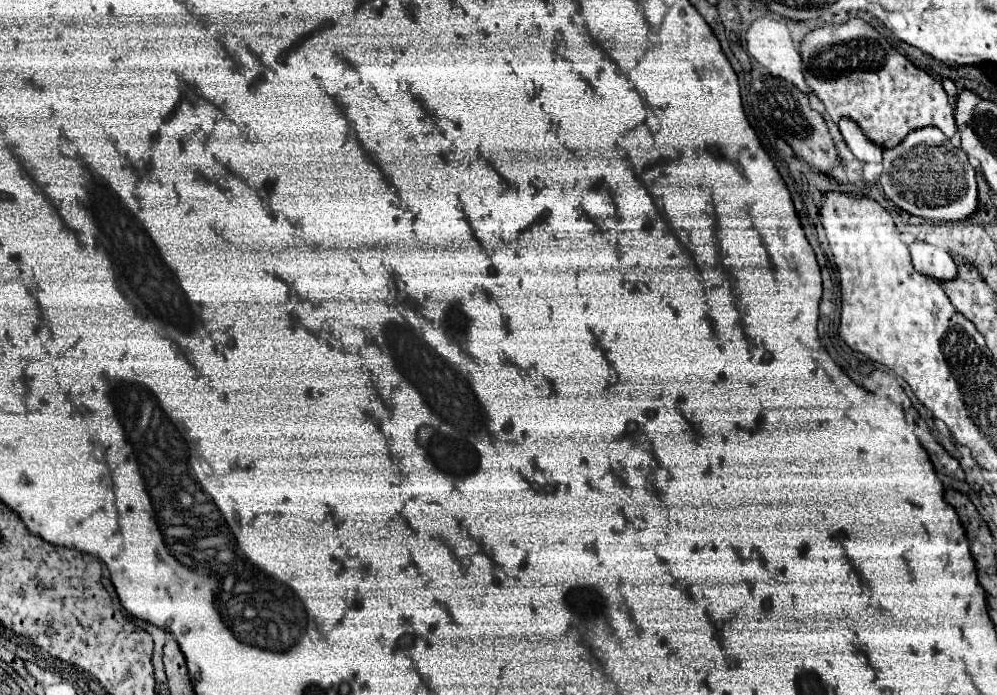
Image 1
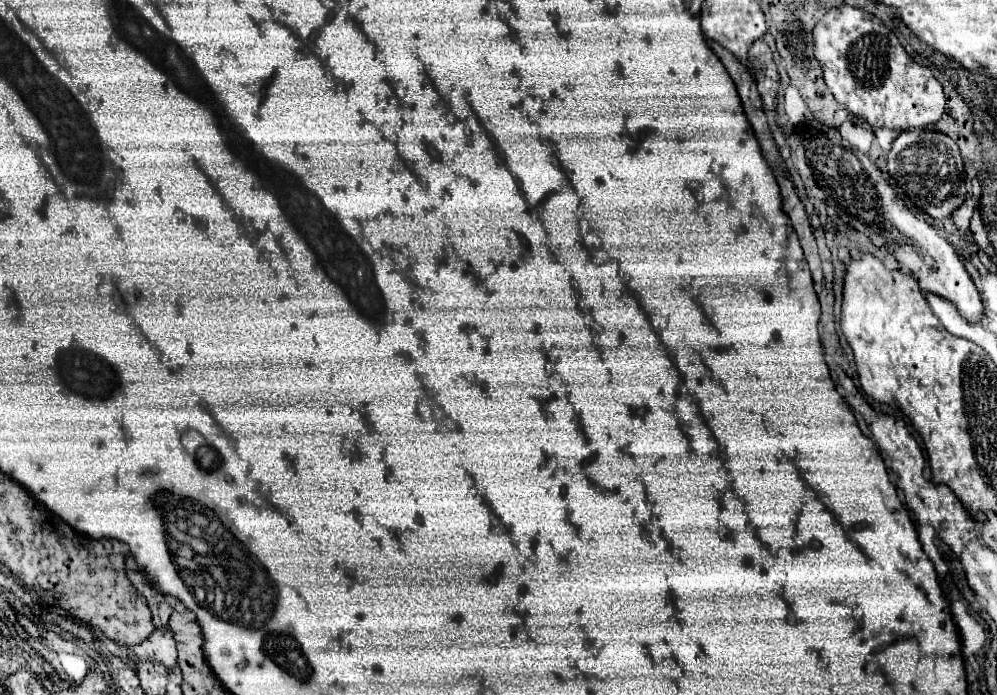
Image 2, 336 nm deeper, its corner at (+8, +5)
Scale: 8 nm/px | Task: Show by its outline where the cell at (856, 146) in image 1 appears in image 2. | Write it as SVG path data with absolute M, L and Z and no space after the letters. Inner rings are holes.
M904 130L894 138L886 162L888 174L896 182L896 186L900 186L904 194L934 220L952 218L952 214L964 204L964 162L956 142L950 136L934 130ZM928 152L932 152L932 158L928 158Z

